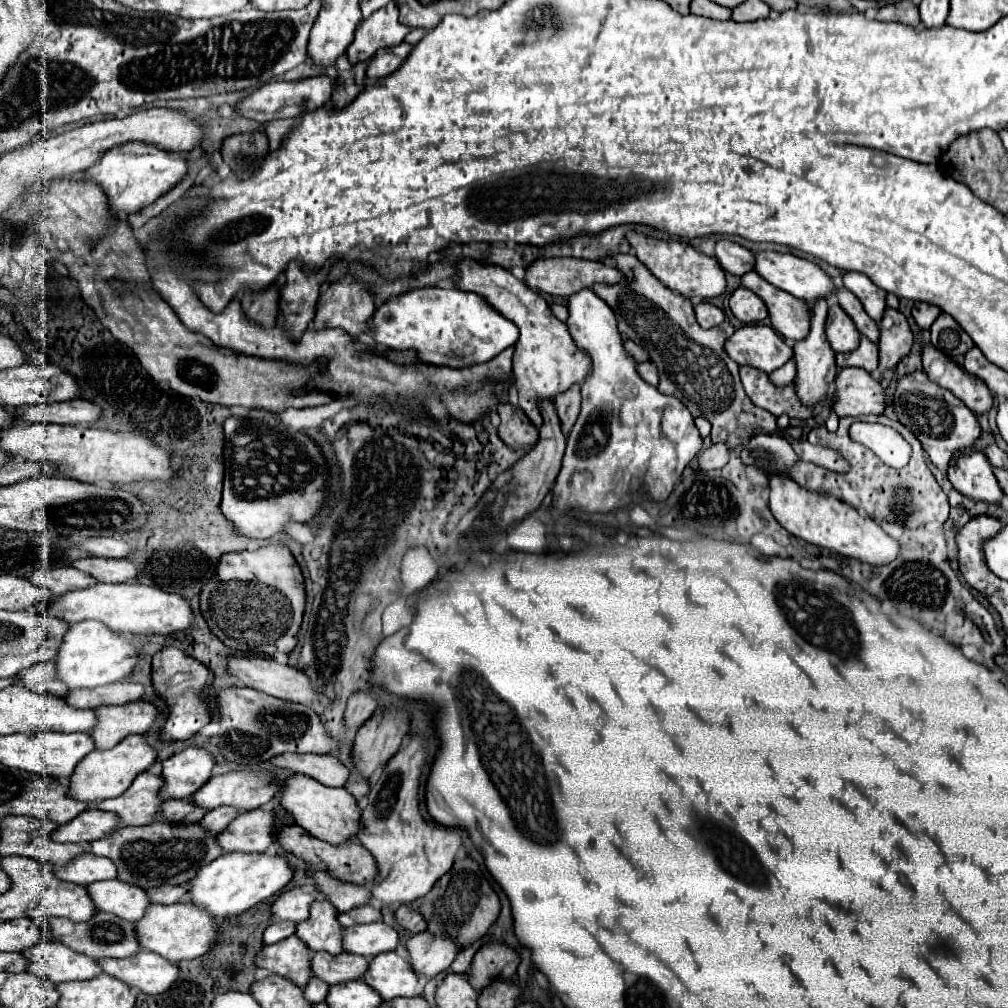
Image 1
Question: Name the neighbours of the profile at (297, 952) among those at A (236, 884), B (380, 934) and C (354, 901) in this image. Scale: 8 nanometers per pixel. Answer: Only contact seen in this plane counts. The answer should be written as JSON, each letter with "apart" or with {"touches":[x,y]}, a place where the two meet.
{"A":"apart","B":"apart","C":"apart"}

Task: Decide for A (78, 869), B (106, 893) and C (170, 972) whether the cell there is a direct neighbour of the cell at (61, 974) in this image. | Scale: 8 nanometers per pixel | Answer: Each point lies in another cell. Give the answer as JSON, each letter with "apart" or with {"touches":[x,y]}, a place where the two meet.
{"A":"apart","B":"apart","C":{"touches":[100,966]}}

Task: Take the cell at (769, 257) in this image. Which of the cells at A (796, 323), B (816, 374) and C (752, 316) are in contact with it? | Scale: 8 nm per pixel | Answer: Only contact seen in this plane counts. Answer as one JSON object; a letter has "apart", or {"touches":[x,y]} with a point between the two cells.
{"A":{"touches":[779,288]},"B":{"touches":[817,298]},"C":"apart"}

